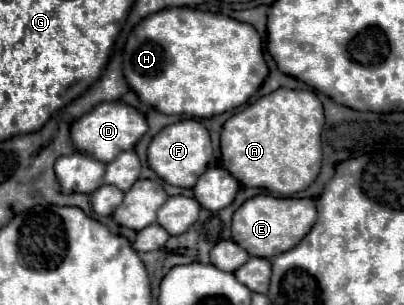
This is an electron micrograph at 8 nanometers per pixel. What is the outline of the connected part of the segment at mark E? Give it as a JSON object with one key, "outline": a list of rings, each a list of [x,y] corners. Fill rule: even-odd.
{"outline":[[[259,194],[243,202],[241,208],[233,214],[231,234],[249,256],[271,260],[273,256],[295,248],[309,234],[309,228],[313,228],[315,222],[317,208],[313,198],[275,198],[271,194]]]}

